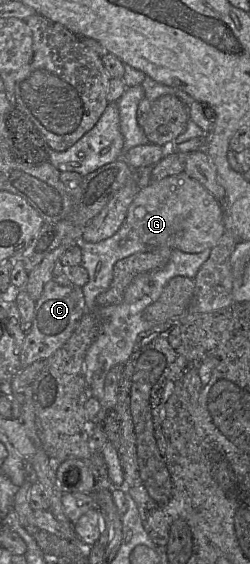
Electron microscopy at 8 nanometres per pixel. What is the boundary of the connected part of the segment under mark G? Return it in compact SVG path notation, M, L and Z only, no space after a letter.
M184 172L144 187L129 206L125 223L149 247L169 246L193 254L216 247L226 231L221 203Z

